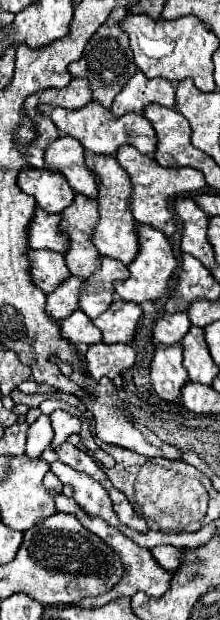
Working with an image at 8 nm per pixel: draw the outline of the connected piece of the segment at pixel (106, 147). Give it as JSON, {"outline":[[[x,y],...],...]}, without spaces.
{"outline":[[[91,100],[89,104],[85,104],[83,108],[77,110],[65,110],[65,108],[49,108],[47,112],[43,112],[45,116],[49,116],[53,120],[53,124],[57,126],[57,130],[61,134],[67,134],[75,140],[81,142],[81,146],[89,152],[95,154],[115,154],[117,146],[121,144],[131,144],[135,146],[141,154],[153,154],[155,146],[157,146],[157,136],[153,132],[153,126],[147,122],[145,116],[141,114],[127,114],[127,116],[113,116],[111,110],[103,108],[99,102]]]}

